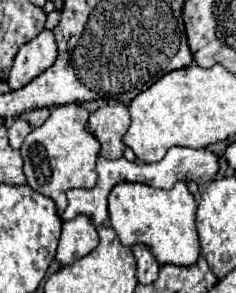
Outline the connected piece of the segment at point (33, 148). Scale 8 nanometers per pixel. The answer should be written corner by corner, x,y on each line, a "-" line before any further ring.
79,105
53,107
49,119
41,127
35,127
21,145
23,173
27,177
27,185
33,191
53,199
57,205
59,217
67,207
65,193
69,189
75,189
75,187
93,189
97,183
95,159
99,155
99,141
95,141
95,137
87,133
85,129
87,117
89,117
89,111
85,111

